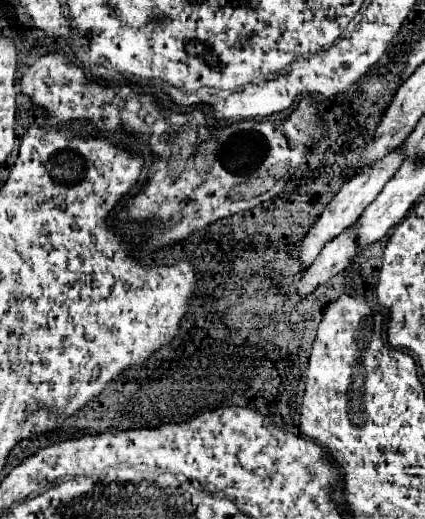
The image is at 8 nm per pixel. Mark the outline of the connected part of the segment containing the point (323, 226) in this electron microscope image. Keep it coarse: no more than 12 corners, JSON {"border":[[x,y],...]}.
{"border":[[401,148],[355,176],[307,230],[301,270],[395,176]]}

